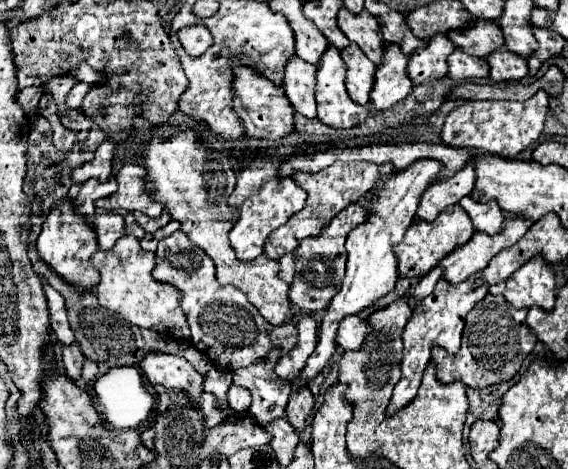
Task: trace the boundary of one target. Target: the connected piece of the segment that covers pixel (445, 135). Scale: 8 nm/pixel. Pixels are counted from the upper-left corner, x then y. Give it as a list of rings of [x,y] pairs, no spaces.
[[[538,90],[524,102],[514,100],[470,100],[452,110],[442,126],[442,140],[454,148],[478,148],[490,154],[512,158],[534,144],[544,128],[550,96]]]

